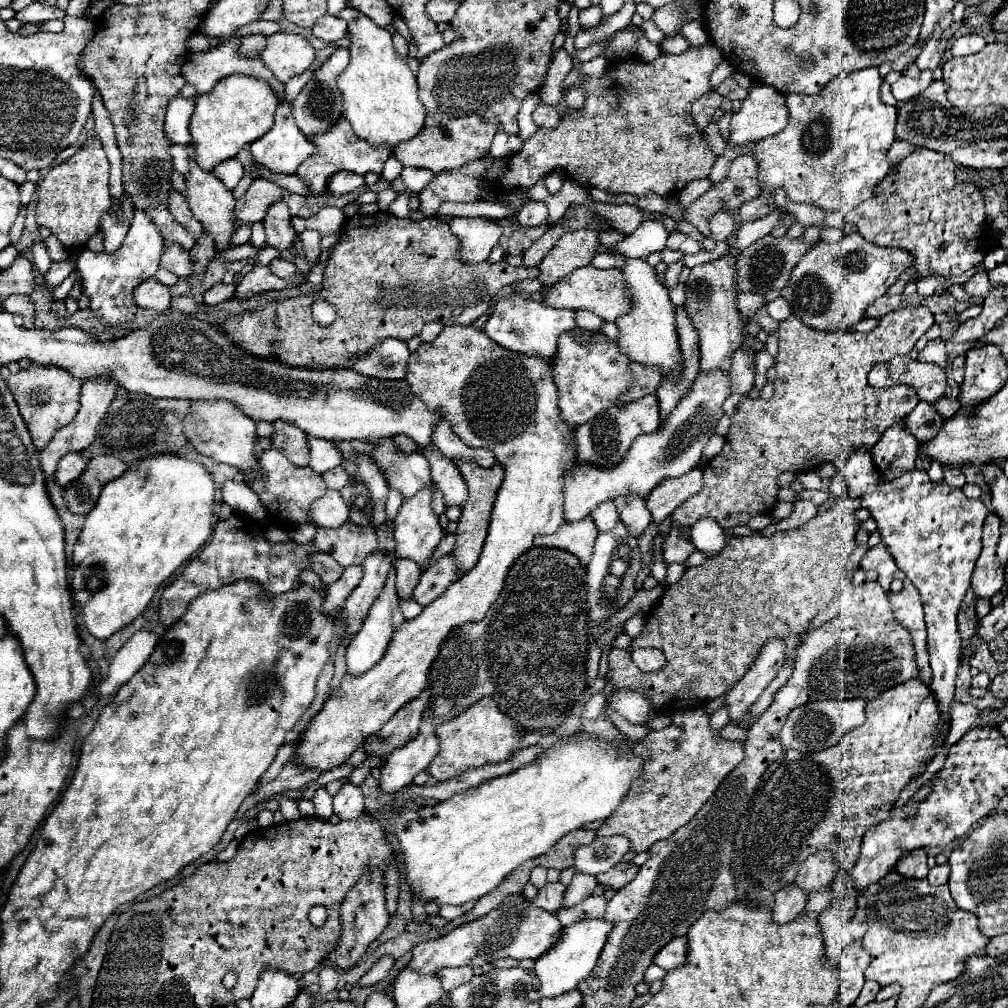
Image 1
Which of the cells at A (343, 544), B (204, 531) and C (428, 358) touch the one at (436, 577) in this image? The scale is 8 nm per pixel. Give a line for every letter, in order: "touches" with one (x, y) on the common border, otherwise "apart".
A: apart
B: apart
C: touches (444, 591)

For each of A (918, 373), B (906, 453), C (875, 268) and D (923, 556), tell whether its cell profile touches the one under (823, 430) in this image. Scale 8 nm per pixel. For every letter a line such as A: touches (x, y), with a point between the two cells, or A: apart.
A: touches (892, 385)
B: touches (883, 433)
C: touches (812, 327)
D: touches (850, 453)

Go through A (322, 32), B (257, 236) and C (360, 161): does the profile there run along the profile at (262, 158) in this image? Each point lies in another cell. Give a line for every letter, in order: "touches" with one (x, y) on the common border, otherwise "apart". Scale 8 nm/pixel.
A: apart
B: apart
C: touches (309, 156)

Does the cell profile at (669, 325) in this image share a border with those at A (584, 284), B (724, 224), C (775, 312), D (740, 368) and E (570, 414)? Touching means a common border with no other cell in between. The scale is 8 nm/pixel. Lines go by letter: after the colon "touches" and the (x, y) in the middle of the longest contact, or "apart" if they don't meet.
A: touches (627, 294)
B: apart
C: apart
D: apart
E: touches (623, 353)

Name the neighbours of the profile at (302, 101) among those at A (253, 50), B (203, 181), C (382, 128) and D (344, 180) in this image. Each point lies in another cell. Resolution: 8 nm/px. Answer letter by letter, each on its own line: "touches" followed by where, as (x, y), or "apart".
A: apart
B: apart
C: touches (337, 84)
D: apart

